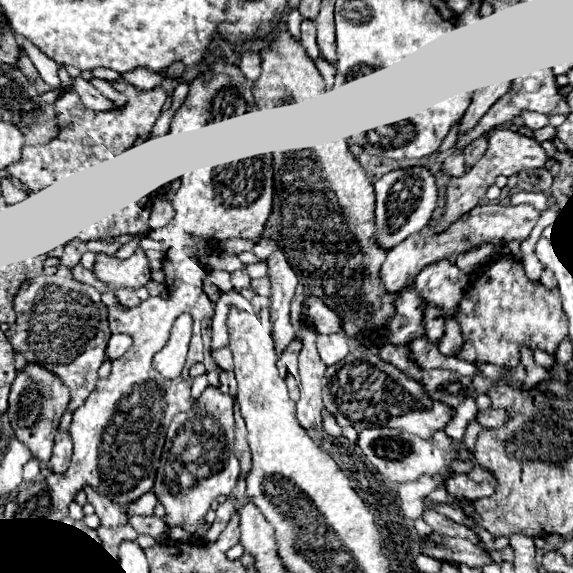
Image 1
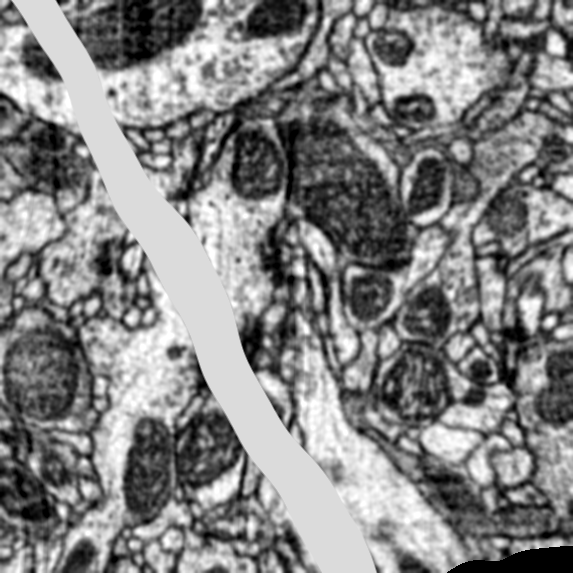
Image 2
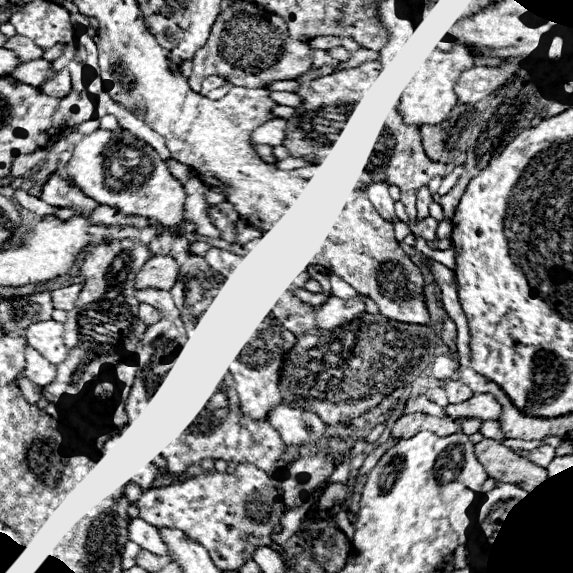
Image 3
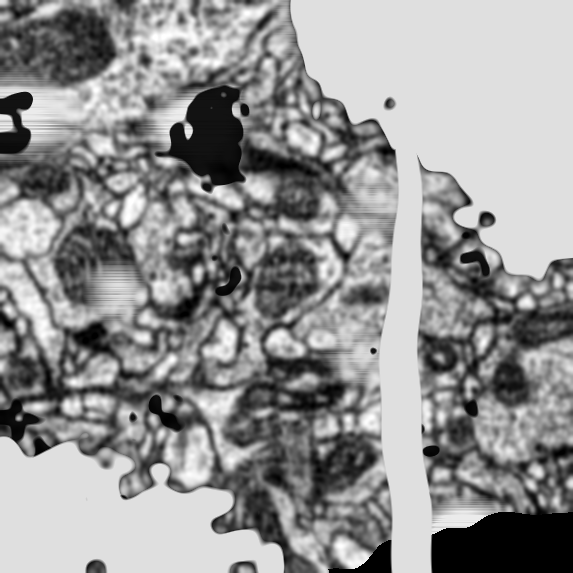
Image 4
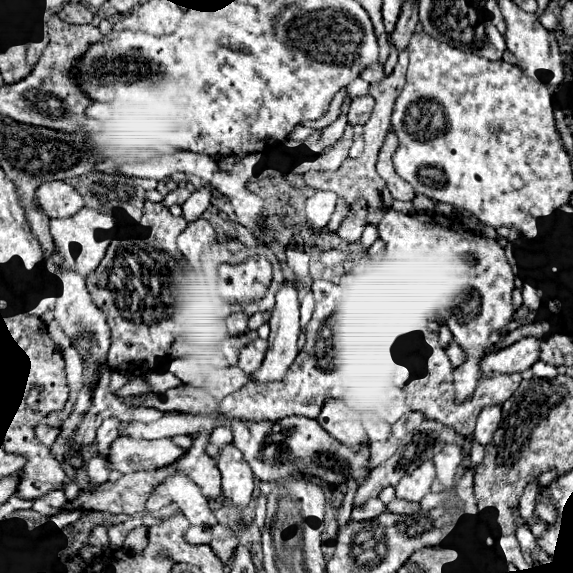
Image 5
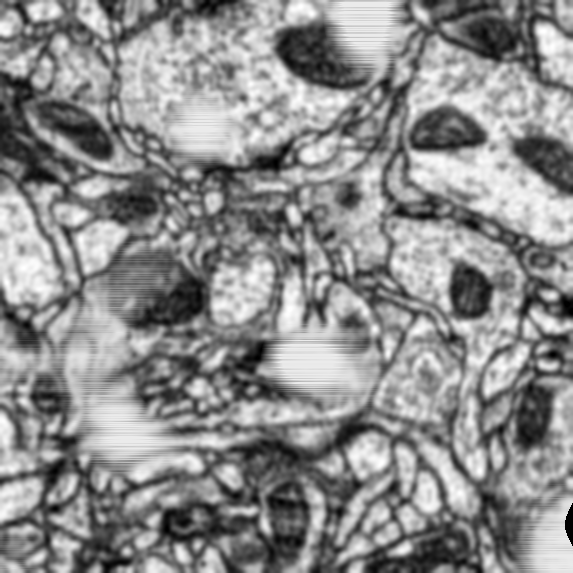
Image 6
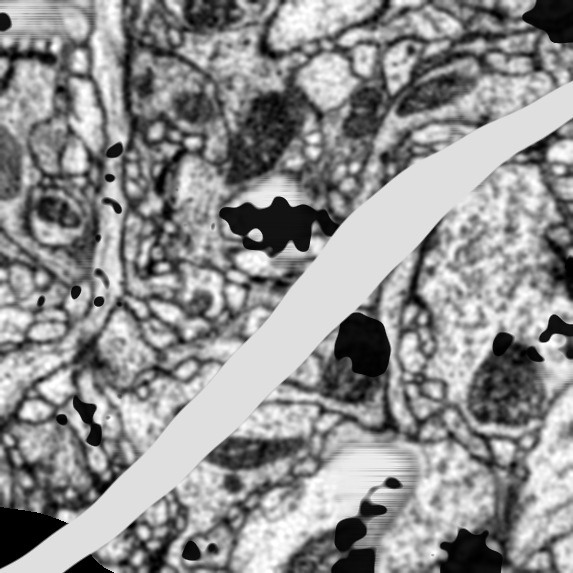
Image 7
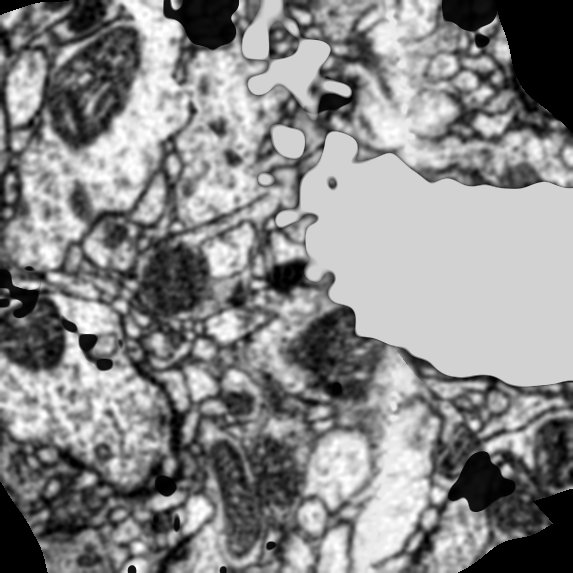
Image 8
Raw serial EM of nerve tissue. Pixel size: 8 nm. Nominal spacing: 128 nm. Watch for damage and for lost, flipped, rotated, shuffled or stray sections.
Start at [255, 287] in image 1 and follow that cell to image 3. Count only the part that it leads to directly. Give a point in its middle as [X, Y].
[222, 223]

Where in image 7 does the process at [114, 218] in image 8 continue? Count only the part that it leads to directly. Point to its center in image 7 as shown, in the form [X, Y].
[458, 92]

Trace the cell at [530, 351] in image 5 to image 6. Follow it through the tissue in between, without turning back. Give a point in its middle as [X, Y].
[503, 372]

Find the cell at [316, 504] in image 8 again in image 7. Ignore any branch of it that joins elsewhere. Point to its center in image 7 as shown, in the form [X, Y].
[364, 58]

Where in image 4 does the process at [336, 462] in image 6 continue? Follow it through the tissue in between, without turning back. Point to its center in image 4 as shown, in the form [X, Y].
[243, 419]

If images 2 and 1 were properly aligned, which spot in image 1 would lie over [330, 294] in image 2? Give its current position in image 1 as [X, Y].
[278, 307]

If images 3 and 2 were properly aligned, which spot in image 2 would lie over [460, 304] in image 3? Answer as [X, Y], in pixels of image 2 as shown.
[244, 107]

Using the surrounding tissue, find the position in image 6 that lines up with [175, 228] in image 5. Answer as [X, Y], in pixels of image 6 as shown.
[180, 236]

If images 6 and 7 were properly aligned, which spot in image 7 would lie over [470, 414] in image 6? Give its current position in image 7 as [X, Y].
[88, 387]

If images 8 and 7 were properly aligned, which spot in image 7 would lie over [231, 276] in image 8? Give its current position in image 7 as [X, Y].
[263, 309]

